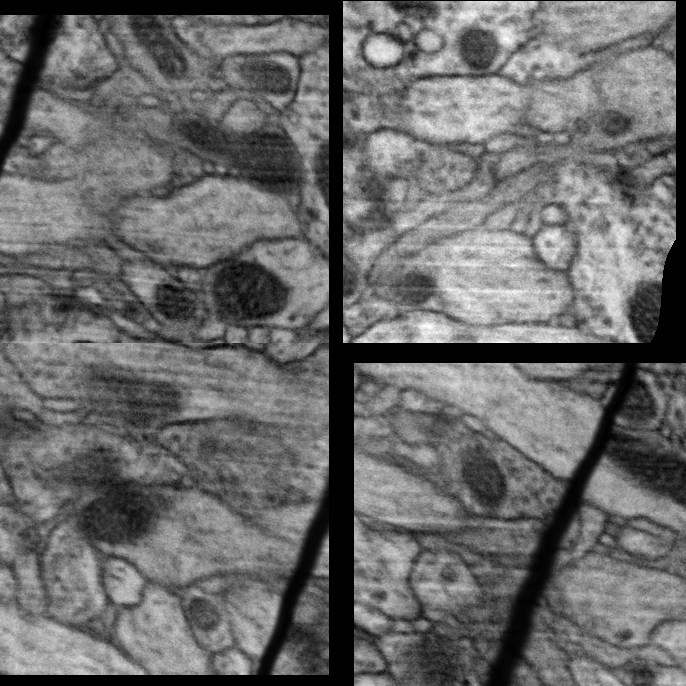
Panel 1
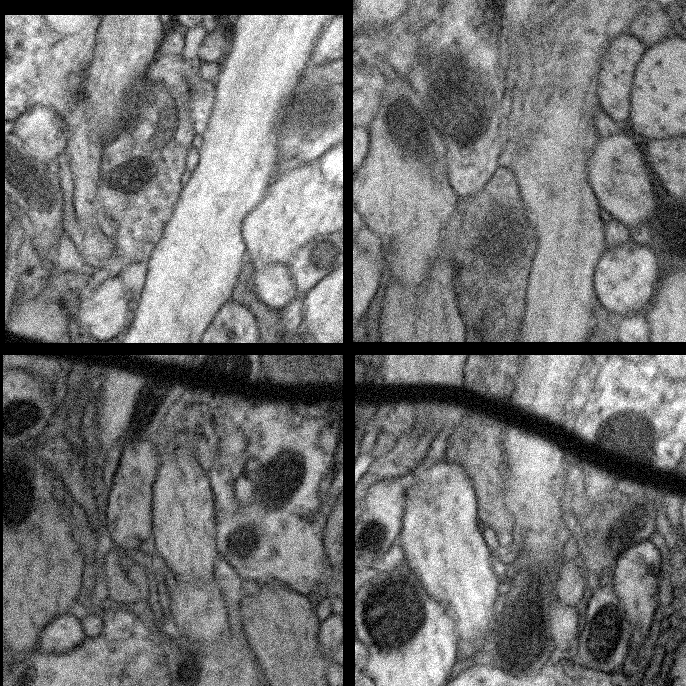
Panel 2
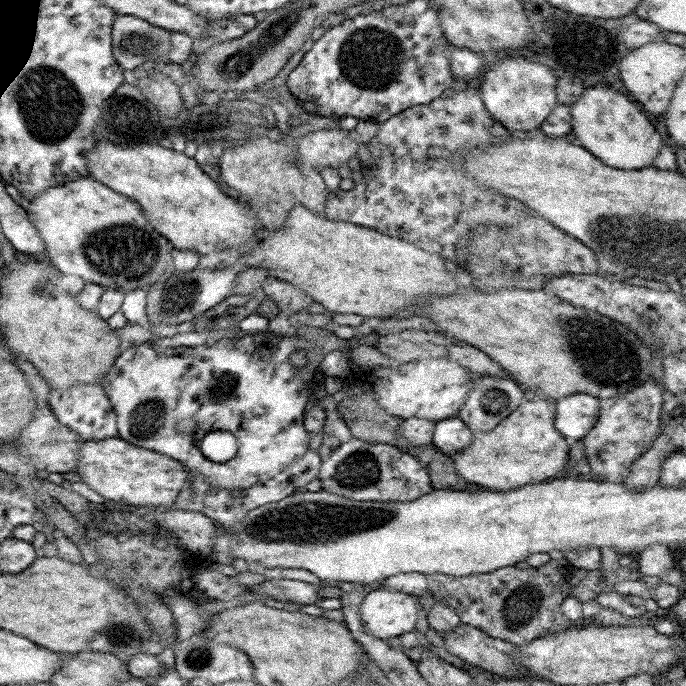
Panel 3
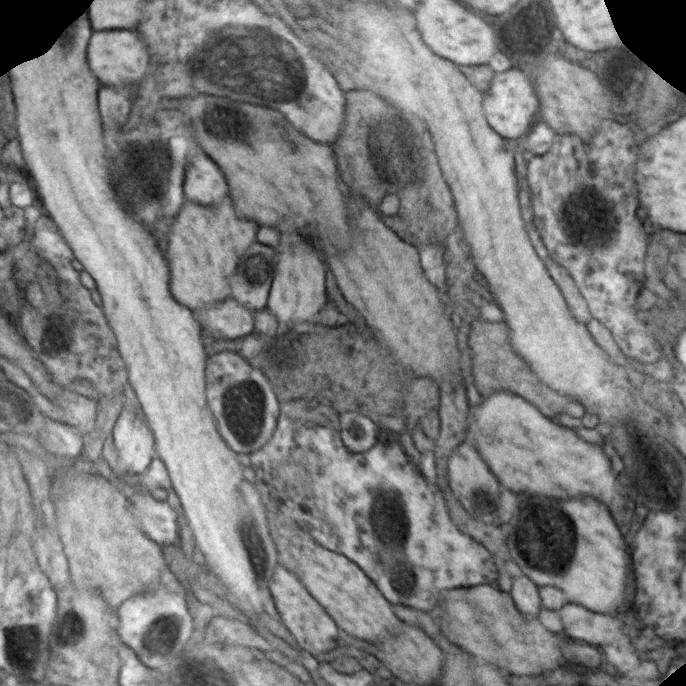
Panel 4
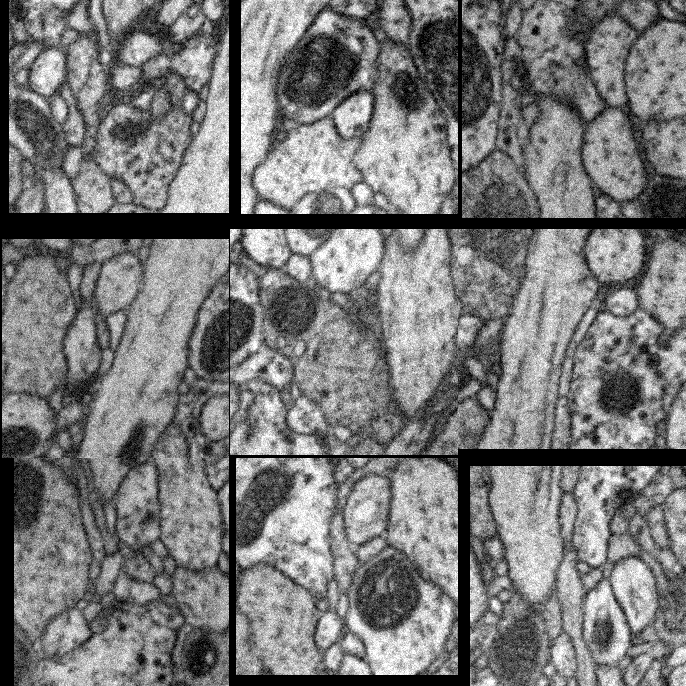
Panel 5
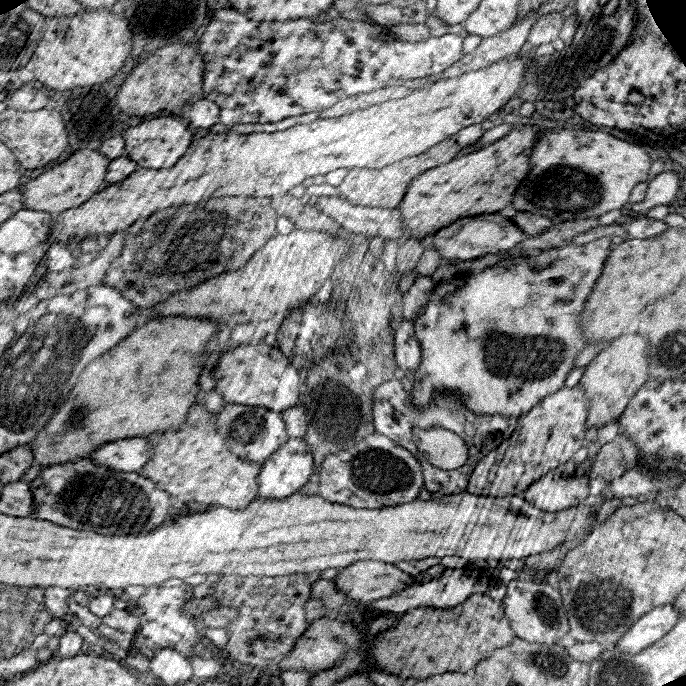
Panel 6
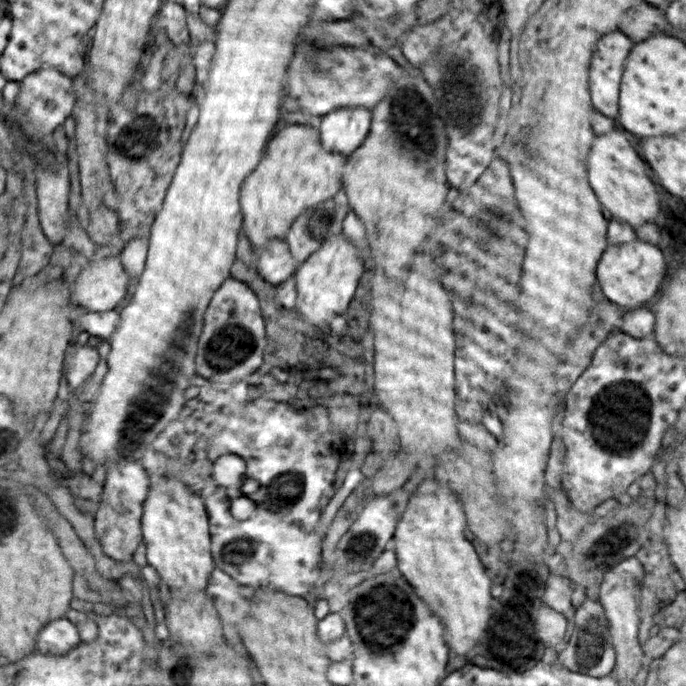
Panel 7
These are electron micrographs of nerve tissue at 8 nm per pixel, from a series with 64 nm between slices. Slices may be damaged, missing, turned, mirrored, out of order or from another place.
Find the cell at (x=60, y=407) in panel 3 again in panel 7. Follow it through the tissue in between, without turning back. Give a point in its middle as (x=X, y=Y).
(x=234, y=608)

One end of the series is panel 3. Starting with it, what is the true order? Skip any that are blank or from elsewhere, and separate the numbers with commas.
3, 1, 7, 2, 4, 5, 6

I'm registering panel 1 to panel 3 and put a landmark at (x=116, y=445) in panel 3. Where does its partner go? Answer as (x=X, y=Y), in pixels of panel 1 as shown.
(x=497, y=82)

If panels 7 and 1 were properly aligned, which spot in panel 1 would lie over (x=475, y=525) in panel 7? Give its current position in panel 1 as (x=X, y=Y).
(x=150, y=182)

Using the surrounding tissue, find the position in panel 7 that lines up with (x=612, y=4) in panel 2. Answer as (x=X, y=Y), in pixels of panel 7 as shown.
(x=600, y=0)

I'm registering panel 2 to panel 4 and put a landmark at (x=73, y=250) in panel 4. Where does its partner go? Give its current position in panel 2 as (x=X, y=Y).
(x=206, y=127)

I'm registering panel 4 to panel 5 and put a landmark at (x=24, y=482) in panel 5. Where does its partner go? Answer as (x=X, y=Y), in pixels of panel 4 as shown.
(x=196, y=671)

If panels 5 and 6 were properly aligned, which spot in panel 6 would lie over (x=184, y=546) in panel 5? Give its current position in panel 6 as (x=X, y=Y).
(x=574, y=426)

